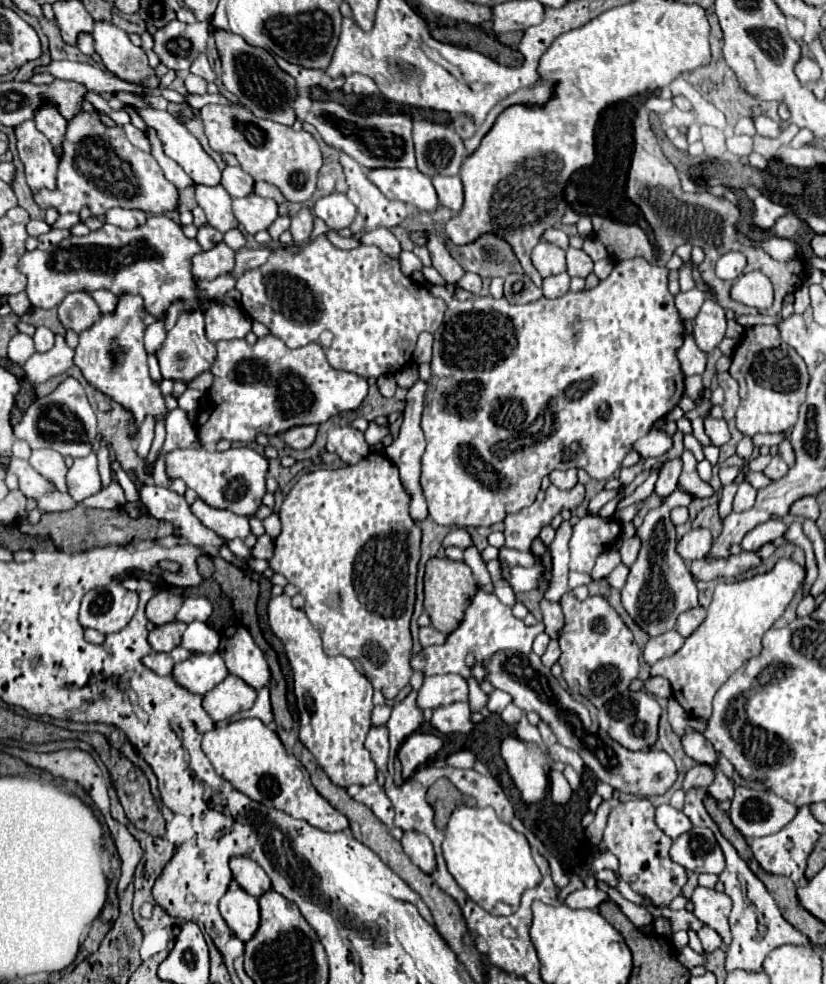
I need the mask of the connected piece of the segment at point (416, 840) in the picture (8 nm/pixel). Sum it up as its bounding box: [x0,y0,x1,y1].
[402,832,436,874]

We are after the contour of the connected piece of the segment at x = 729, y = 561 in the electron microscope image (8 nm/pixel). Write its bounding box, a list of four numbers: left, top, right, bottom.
[690,552,762,580]

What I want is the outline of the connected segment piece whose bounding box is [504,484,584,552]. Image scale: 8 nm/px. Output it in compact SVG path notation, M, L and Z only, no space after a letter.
M576 484L572 490L558 490L556 486L548 486L546 498L542 502L534 502L528 508L522 508L516 514L504 518L504 536L506 546L528 552L532 540L540 534L542 526L548 526L552 518L564 510L574 510L584 500L584 486Z

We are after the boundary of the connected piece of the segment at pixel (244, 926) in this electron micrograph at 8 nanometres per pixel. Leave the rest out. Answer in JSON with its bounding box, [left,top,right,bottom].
[218,882,260,942]

